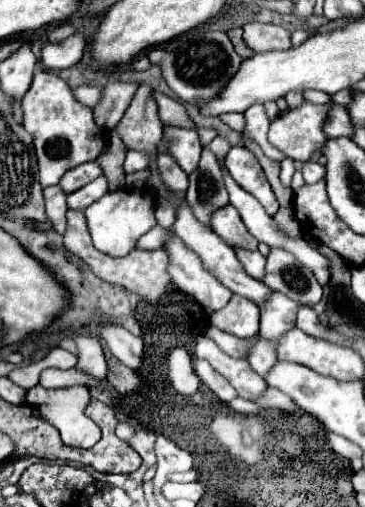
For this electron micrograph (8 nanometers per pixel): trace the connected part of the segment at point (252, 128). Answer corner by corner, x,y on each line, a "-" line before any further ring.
260,104
250,106
250,108
244,112
244,120
246,120
246,126
244,126
244,130
242,130
242,136
254,140
254,142
264,150
264,154
270,156
272,160
282,162
286,156
284,156
280,150
276,150
274,146
270,146
268,140
266,140
266,132
268,132
270,122
268,122
268,116
264,114
264,108
262,108

